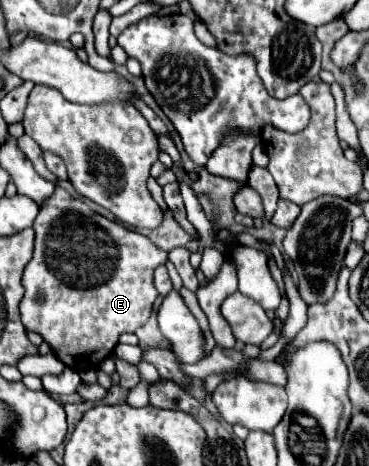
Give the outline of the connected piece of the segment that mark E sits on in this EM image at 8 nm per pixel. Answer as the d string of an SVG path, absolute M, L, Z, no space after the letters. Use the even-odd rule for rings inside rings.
M59 186L43 200L33 222L33 230L35 250L23 272L25 296L19 304L23 326L39 332L65 366L73 370L97 368L97 364L113 352L117 338L123 332L135 332L147 322L153 300L157 298L153 272L157 266L167 262L167 254L143 234L129 230L119 222L107 220L97 212L91 216L91 208L87 204L71 198L69 192Z

